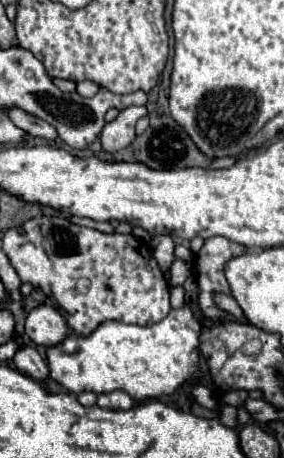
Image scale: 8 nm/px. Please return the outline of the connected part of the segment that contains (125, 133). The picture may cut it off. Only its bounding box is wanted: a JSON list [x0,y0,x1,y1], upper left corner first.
[101,107,147,153]

